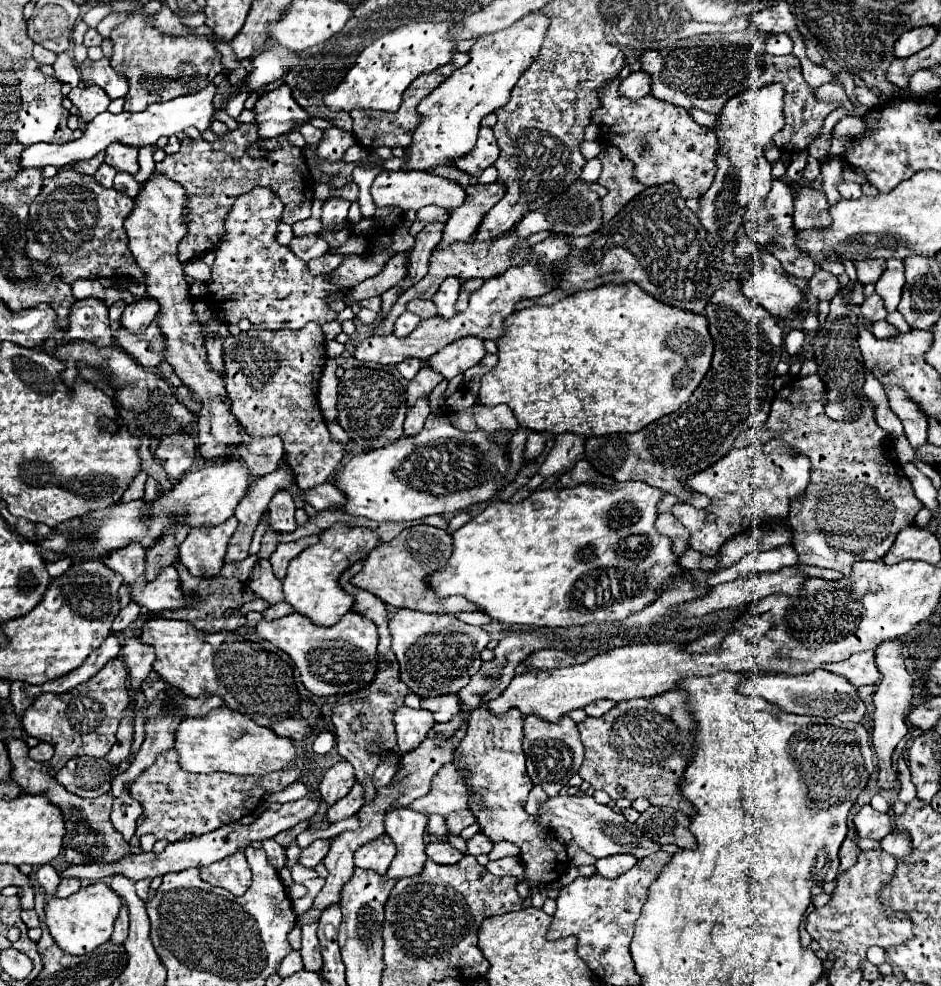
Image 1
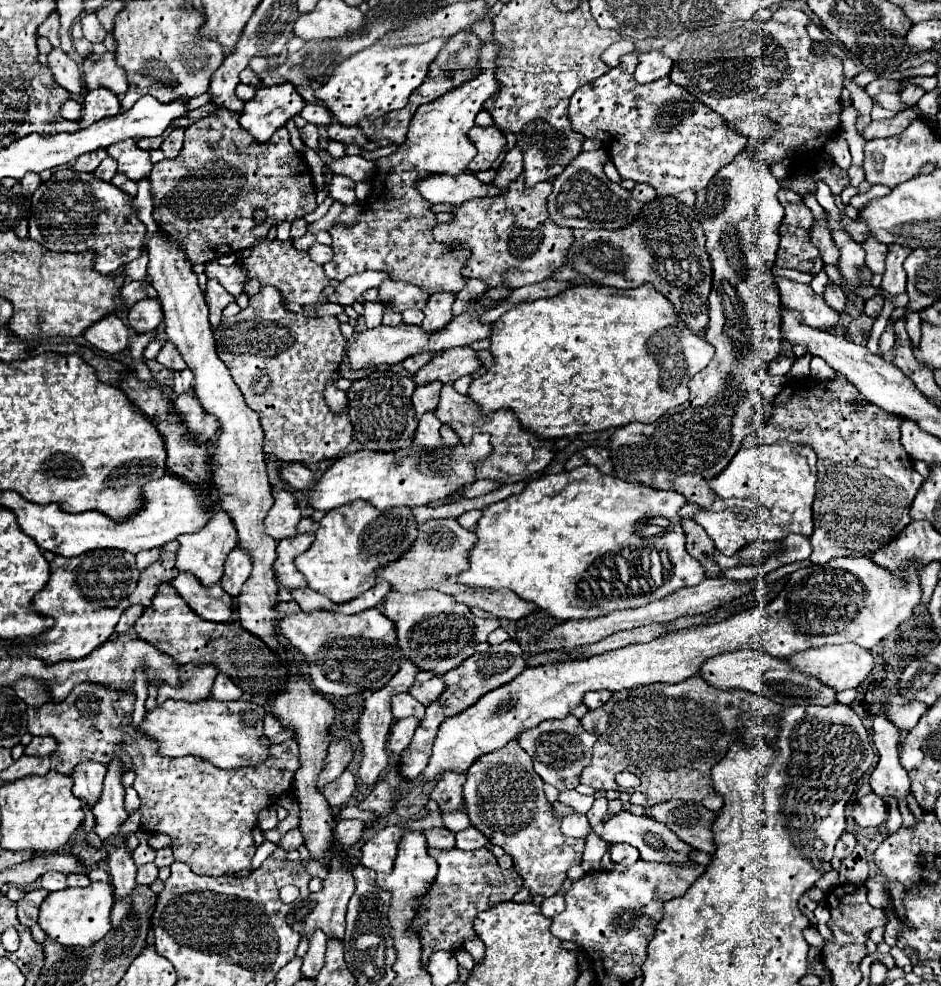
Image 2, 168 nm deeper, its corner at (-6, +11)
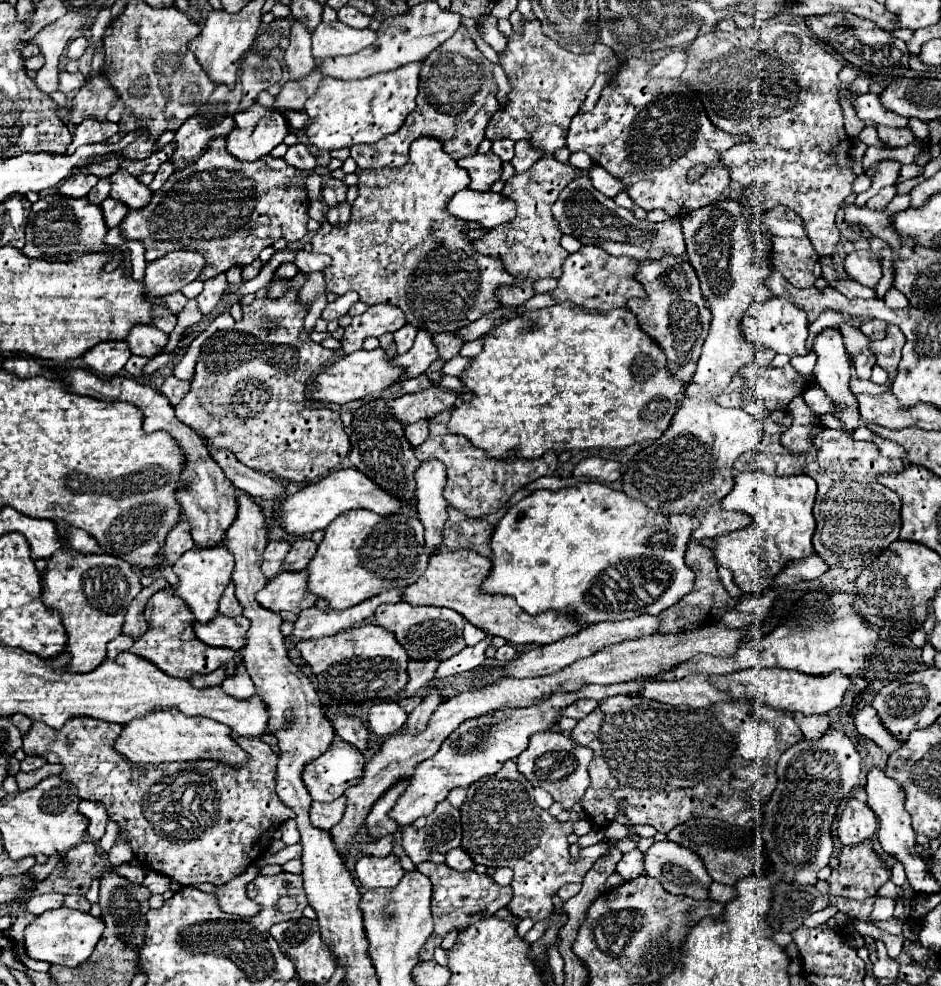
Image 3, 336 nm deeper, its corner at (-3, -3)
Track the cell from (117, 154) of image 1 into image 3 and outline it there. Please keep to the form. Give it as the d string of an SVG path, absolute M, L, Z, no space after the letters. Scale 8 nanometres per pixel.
M118 170L110 176L112 182L112 190L110 196L124 202L128 208L142 208L150 202L150 188L146 184L142 184L136 176L128 174L126 170Z

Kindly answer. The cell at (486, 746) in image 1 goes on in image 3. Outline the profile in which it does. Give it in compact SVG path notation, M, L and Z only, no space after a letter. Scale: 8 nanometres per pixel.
M506 762L494 776L482 776L468 788L462 812L462 848L472 856L476 864L484 866L508 866L514 872L512 890L514 898L508 910L518 916L530 916L534 922L546 918L554 910L552 896L560 886L570 882L582 882L594 860L606 852L606 840L590 848L582 848L578 860L572 864L566 836L574 830L572 822L558 822L534 802L534 786L518 772L516 762Z

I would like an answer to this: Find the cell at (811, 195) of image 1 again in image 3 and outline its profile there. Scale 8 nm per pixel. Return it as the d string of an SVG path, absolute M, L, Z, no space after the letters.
M834 278L834 280L830 280L830 286L834 290L838 290L838 292L842 292L848 298L854 298L854 296L858 296L858 298L874 298L876 296L876 290L870 290L870 288L858 284L856 280L850 280L850 278L842 278L842 280Z

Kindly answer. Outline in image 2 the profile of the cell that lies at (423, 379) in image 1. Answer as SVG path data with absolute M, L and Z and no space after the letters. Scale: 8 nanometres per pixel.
M433 382L429 386L419 386L415 388L413 396L411 396L411 402L413 402L413 410L415 410L415 418L419 420L425 412L433 412L437 408L437 402L439 402L439 390L441 390L441 384L439 382Z

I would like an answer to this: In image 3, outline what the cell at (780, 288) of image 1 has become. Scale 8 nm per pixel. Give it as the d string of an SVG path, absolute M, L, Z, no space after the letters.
M824 328L822 332L816 334L814 338L814 352L818 354L818 362L814 368L814 376L816 376L816 384L822 386L826 390L826 394L840 404L840 414L836 414L840 418L840 422L848 428L854 430L858 428L858 420L860 420L860 412L858 412L858 402L854 398L854 394L848 388L850 382L850 362L846 356L846 348L842 344L842 334L836 328Z

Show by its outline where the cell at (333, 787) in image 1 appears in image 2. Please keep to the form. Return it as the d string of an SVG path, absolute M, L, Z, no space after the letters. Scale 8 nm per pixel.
M345 770L335 782L327 784L321 794L325 796L331 808L339 808L349 802L349 798L353 796L353 790L355 790L355 776L349 770Z

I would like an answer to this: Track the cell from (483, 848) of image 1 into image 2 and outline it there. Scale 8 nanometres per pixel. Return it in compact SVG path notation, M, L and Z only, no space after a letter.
M473 826L457 834L457 848L461 848L461 850L477 850L477 848L483 848L487 844L489 844L489 840Z

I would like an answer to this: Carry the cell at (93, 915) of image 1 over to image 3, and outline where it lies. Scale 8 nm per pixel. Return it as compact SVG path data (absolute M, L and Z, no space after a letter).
M66 906L48 910L40 914L24 932L24 948L30 958L34 960L46 960L50 964L62 964L62 966L78 966L82 964L98 944L104 932L102 918L92 916L90 912L82 910L70 910Z

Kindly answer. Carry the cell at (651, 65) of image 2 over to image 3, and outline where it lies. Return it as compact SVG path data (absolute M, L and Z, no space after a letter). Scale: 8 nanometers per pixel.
M676 50L666 54L658 64L654 64L648 72L650 78L678 78L686 68L684 50Z

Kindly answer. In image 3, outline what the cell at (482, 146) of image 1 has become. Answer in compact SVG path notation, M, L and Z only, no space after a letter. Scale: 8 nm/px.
M494 152L474 154L458 160L458 166L466 168L470 174L470 188L478 192L488 192L490 186L500 178L502 160Z

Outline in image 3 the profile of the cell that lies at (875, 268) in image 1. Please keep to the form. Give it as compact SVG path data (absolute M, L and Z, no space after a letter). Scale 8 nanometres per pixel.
M852 252L844 260L844 268L848 276L868 288L874 288L882 278L882 264L878 256L872 252Z

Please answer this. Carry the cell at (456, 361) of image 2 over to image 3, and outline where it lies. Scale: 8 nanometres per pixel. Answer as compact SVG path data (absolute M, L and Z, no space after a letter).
M430 386L418 394L404 394L396 400L392 400L388 406L392 408L394 416L398 416L400 422L412 424L420 418L432 418L438 412L452 408L454 400L458 398L458 392L446 390L442 386Z

